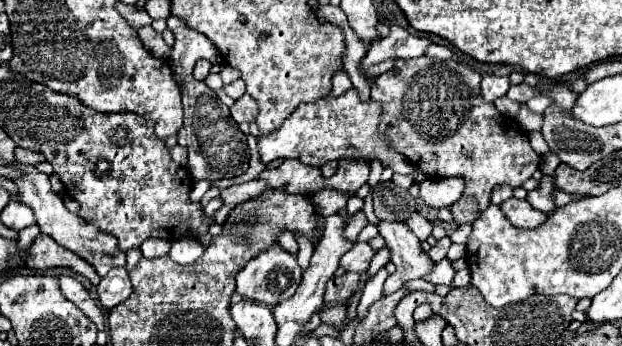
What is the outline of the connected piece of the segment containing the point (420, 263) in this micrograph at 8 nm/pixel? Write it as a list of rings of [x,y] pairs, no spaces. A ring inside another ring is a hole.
[[[379,220],[379,234],[385,238],[387,248],[391,250],[391,262],[397,266],[397,272],[385,280],[383,294],[397,292],[405,282],[421,278],[433,270],[433,262],[421,250],[417,236],[407,230],[403,222]]]

